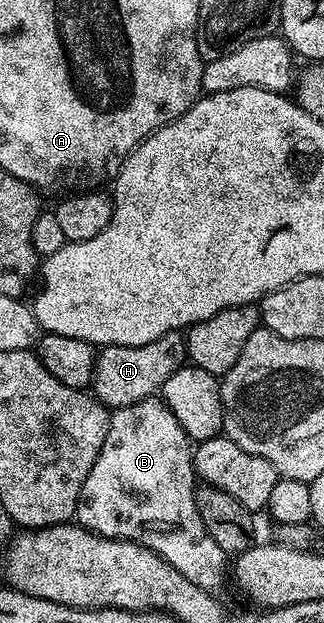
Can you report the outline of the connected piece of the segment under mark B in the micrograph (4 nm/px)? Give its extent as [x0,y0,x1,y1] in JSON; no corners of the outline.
[75,398,225,592]

